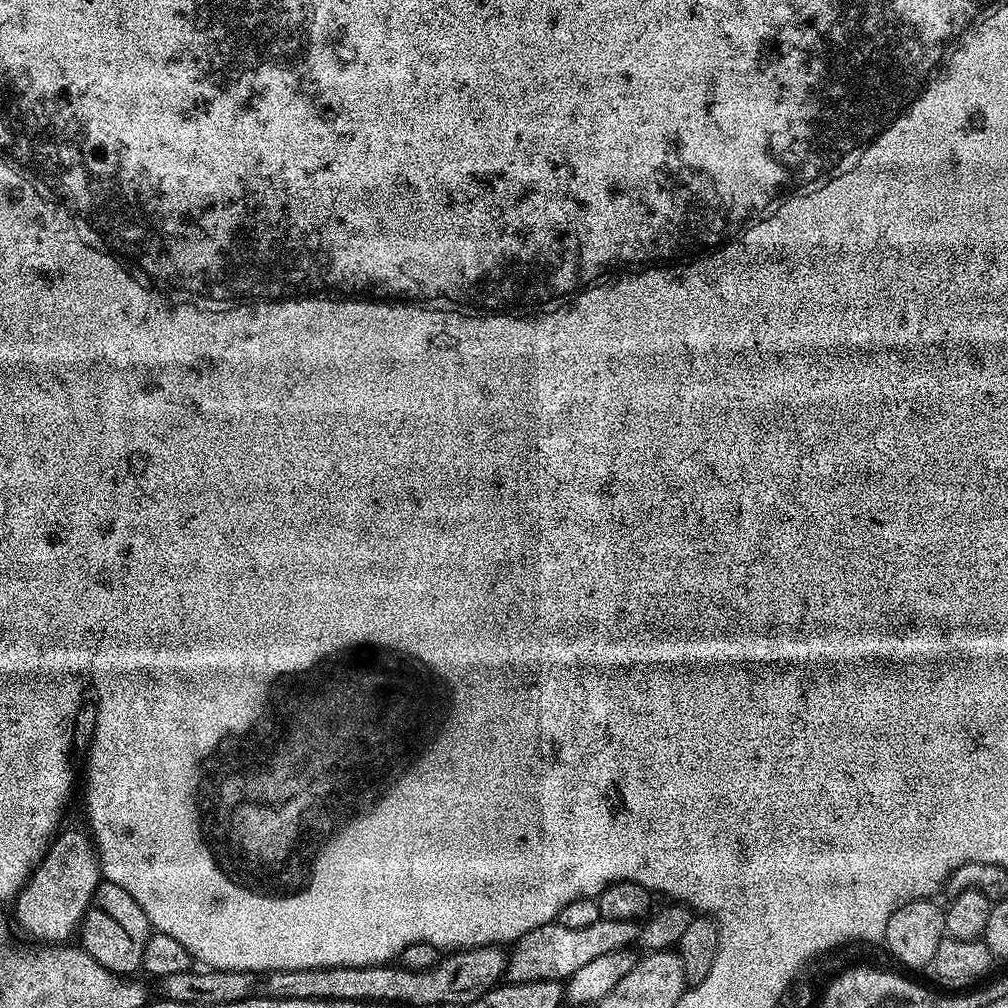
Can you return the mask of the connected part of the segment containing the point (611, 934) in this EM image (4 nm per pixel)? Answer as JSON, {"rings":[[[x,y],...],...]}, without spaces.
{"rings":[[[603,918],[594,922],[594,926],[586,926],[583,930],[570,930],[570,926],[562,926],[559,922],[538,926],[538,930],[530,930],[530,934],[515,941],[508,963],[507,979],[514,984],[543,980],[567,981],[574,970],[588,965],[601,954],[635,945],[640,939],[640,930],[641,925],[634,920]]]}

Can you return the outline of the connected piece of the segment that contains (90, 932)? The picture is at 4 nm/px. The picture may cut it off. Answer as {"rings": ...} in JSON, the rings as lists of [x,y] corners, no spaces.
{"rings":[[[100,883],[86,910],[84,922],[78,929],[79,943],[90,954],[90,958],[94,958],[94,962],[106,966],[106,970],[111,972],[139,973],[142,950],[146,950],[149,935],[150,925],[142,906],[138,906],[138,902],[134,902],[134,898],[130,898],[130,894],[122,890],[122,886]]]}

